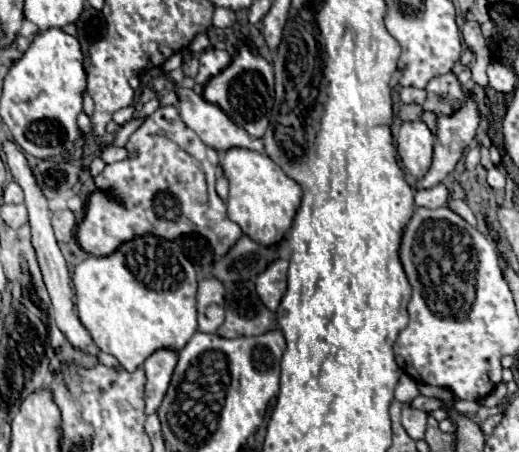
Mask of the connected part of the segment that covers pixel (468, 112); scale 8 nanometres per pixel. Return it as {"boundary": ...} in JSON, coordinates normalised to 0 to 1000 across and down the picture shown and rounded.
{"boundary":[[[909,212],[902,230],[879,257],[848,257],[844,261],[844,292],[836,314],[836,345],[832,367],[813,394],[802,394],[798,416],[836,416],[848,407],[863,385],[875,381],[882,354],[890,350],[898,323],[913,310],[921,283],[921,230]]]}

